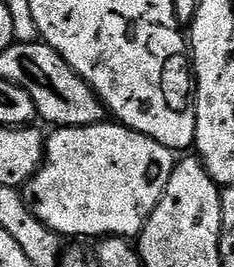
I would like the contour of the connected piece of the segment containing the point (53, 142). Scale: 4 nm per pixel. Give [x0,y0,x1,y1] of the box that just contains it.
[21,124,176,238]

